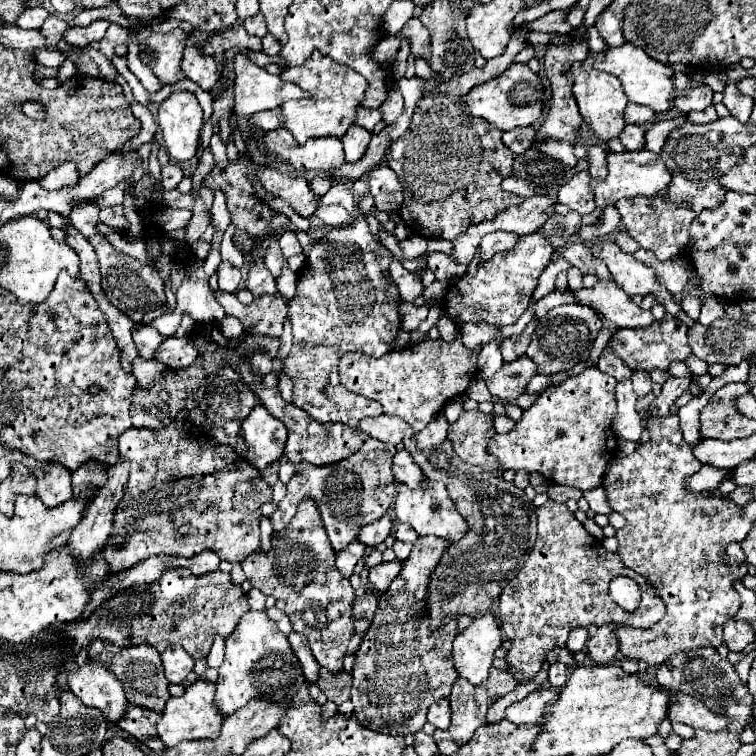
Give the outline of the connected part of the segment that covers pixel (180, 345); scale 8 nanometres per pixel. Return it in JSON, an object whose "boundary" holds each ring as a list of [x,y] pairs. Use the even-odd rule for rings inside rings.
{"boundary":[[[189,336],[165,338],[163,346],[159,348],[159,356],[157,356],[157,360],[167,364],[171,370],[189,368],[195,364],[197,358],[199,358],[199,352],[197,352],[197,348]]]}

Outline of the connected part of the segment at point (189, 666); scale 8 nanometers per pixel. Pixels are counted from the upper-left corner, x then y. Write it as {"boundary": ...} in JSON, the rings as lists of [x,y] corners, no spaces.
{"boundary":[[[169,646],[163,654],[163,668],[165,668],[165,678],[169,684],[181,684],[189,672],[193,672],[195,660],[181,648],[181,646]]]}

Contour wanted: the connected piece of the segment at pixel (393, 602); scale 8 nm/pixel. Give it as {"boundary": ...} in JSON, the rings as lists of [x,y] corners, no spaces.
{"boundary":[[[437,536],[417,538],[409,558],[401,564],[401,572],[377,600],[375,618],[363,634],[351,672],[351,702],[357,720],[367,728],[379,728],[395,736],[415,734],[427,722],[427,708],[435,700],[451,694],[457,680],[451,664],[451,642],[457,636],[459,616],[445,616],[445,620],[433,628],[425,604],[435,566],[449,546],[449,540]]]}

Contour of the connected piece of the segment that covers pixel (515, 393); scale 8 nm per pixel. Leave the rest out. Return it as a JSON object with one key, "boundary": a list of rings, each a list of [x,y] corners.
{"boundary":[[[521,356],[511,364],[503,364],[503,368],[485,382],[493,396],[501,400],[517,400],[525,392],[527,384],[535,374],[537,374],[535,362],[527,356]]]}

